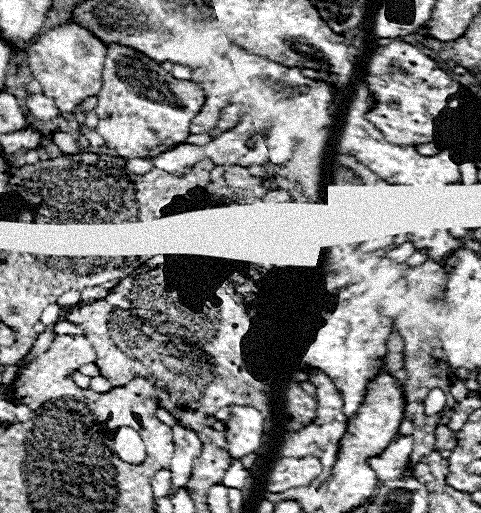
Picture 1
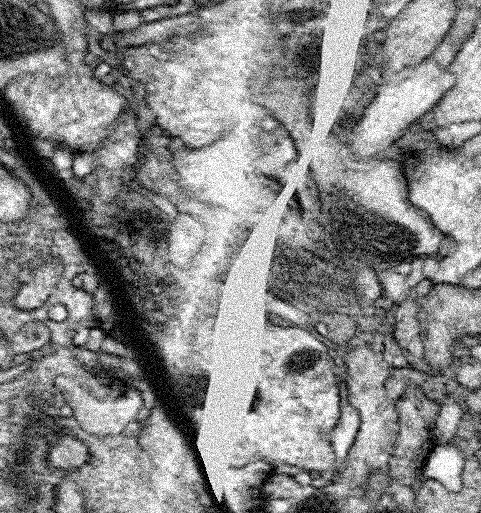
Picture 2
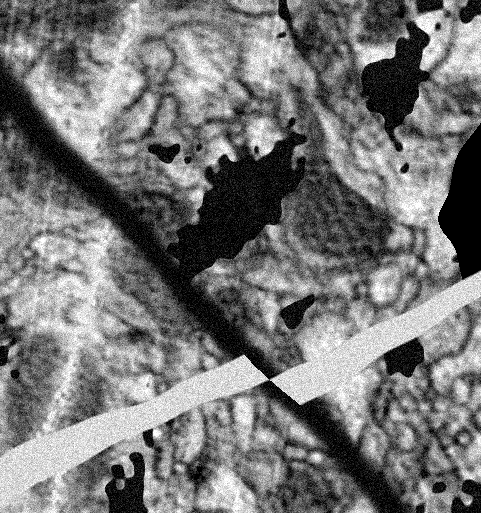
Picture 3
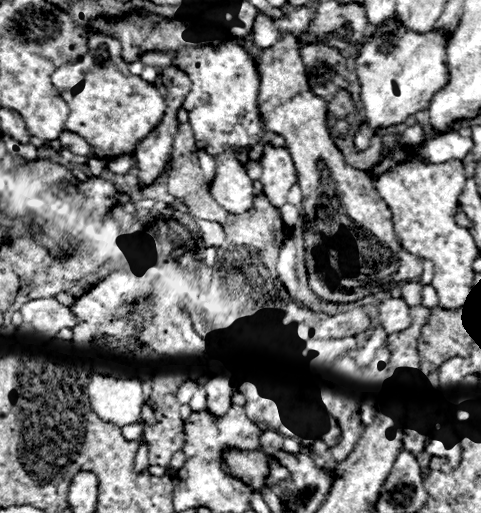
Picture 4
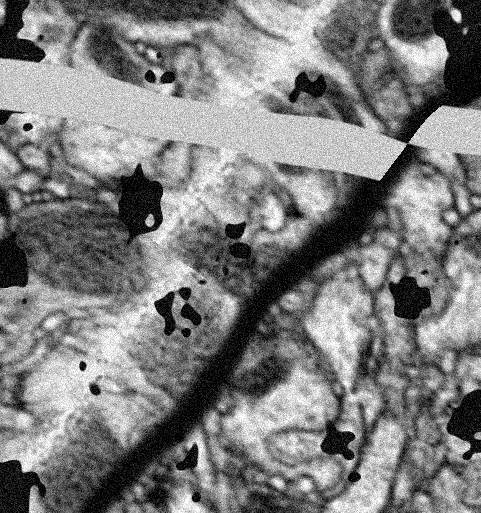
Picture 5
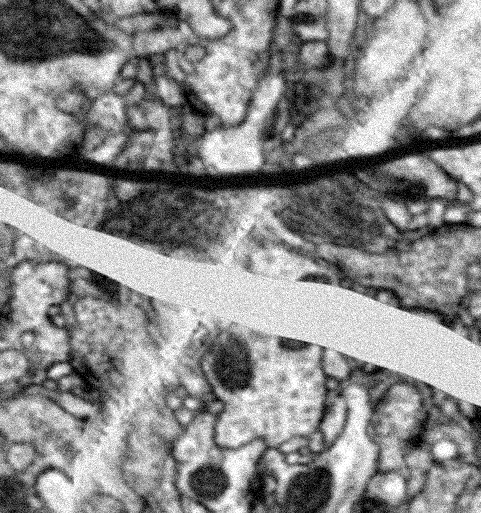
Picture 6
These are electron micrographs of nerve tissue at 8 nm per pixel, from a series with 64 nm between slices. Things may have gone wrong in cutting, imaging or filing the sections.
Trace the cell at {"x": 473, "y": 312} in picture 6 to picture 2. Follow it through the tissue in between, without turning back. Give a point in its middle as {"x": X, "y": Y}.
{"x": 470, "y": 373}

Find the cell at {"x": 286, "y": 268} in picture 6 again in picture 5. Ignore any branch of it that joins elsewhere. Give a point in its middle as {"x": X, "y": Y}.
{"x": 280, "y": 393}

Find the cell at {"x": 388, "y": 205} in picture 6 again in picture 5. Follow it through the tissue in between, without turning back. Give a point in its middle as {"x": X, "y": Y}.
{"x": 376, "y": 258}

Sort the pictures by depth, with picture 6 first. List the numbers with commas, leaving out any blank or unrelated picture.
6, 2, 4, 3, 5, 1

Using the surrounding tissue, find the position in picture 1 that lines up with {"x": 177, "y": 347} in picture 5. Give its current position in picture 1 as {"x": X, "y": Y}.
{"x": 161, "y": 331}

